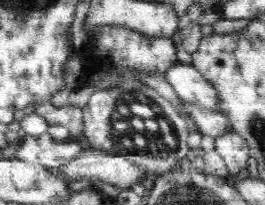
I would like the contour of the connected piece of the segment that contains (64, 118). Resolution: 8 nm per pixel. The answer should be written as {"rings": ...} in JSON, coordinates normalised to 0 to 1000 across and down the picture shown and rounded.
{"rings":[[[189,493],[132,512],[132,551],[170,580],[185,615],[238,615],[260,639],[264,673],[291,678],[321,722],[313,532],[275,527],[264,507],[211,522]]]}

